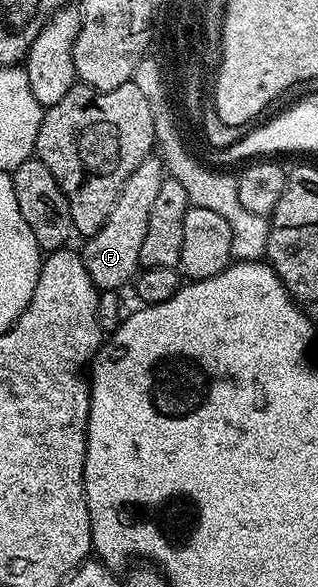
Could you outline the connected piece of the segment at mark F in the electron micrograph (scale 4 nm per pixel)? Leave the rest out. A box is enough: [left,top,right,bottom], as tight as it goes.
[80,158,163,291]

